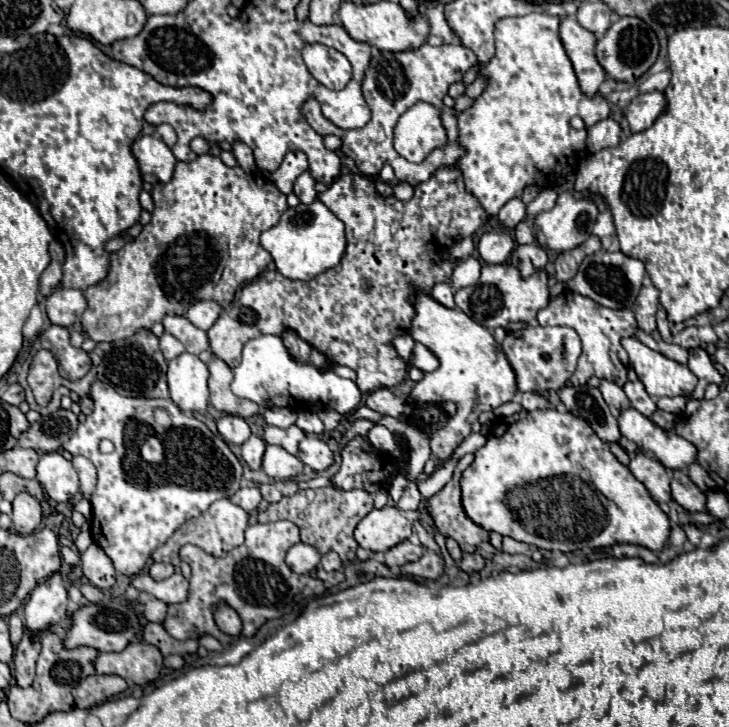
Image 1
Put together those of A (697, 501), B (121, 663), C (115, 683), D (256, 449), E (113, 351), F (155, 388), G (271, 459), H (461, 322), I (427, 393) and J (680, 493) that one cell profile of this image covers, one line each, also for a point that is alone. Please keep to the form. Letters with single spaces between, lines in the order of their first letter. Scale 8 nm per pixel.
A J
B
C
D
E F
G
H I

